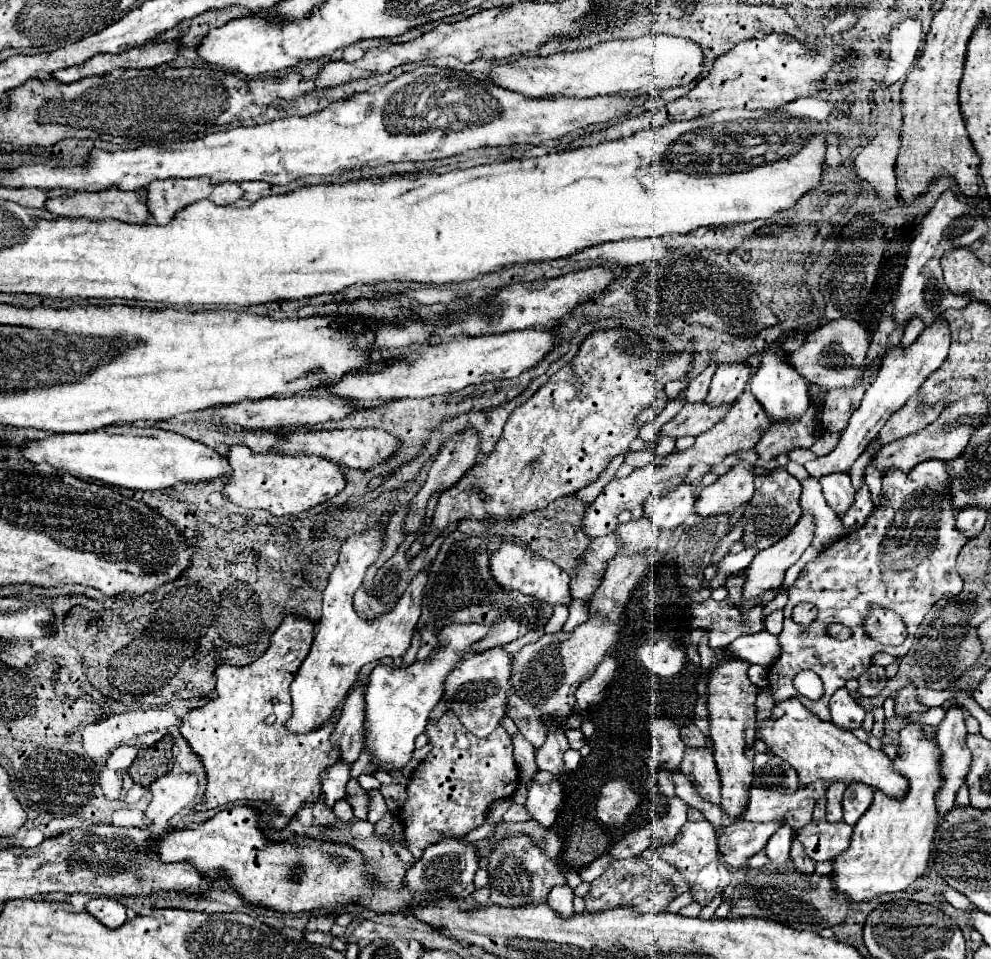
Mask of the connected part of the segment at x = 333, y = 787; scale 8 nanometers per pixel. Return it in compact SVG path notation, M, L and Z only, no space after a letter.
M340 761L328 767L326 771L322 771L320 781L322 781L322 795L324 795L326 807L332 809L338 799L344 799L348 779L350 779L350 765L344 765Z

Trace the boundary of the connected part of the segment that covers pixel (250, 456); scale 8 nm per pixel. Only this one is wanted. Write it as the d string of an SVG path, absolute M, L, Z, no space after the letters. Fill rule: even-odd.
M234 445L228 451L228 461L232 467L232 477L224 487L224 495L246 509L264 509L274 517L300 515L334 495L338 495L346 477L338 463L312 455L278 455L278 453L254 453L244 445Z

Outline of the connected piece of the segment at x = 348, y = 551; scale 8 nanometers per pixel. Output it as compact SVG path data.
M370 529L342 543L336 569L330 573L328 585L324 589L322 619L316 627L310 653L300 665L298 675L290 687L294 711L292 711L292 717L286 721L286 729L290 729L292 733L302 735L326 725L332 719L338 719L342 703L346 701L348 691L356 683L360 669L382 657L392 657L392 659L404 657L404 653L410 647L412 633L420 617L420 601L422 601L428 571L418 573L408 585L406 593L396 603L394 611L386 613L376 621L360 619L352 607L354 591L362 585L366 569L380 555L382 539L384 539L384 529Z

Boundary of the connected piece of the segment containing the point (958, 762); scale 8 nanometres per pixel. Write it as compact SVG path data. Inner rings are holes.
M948 707L944 721L936 729L936 745L940 749L940 773L942 773L942 787L936 793L936 811L938 823L944 819L950 809L954 809L954 799L966 775L970 771L972 755L966 747L966 725L964 725L964 711L960 707Z

